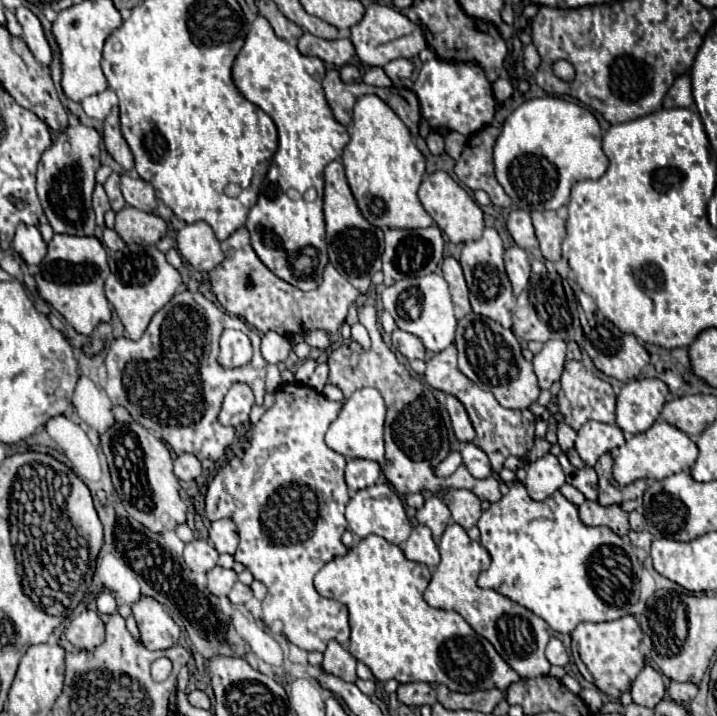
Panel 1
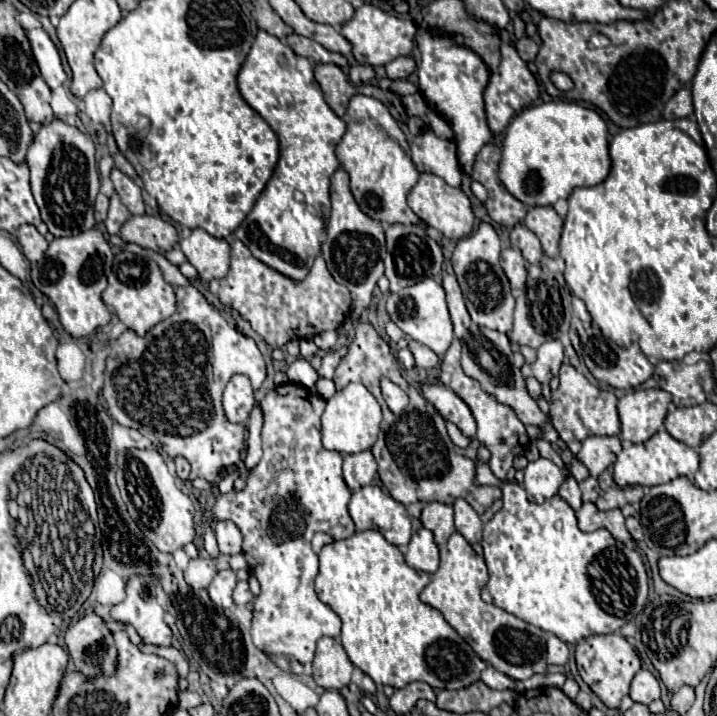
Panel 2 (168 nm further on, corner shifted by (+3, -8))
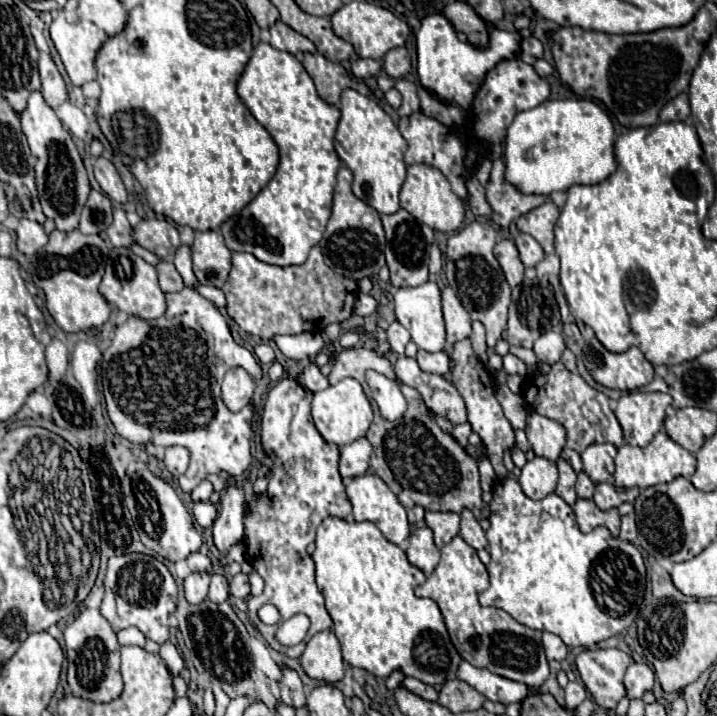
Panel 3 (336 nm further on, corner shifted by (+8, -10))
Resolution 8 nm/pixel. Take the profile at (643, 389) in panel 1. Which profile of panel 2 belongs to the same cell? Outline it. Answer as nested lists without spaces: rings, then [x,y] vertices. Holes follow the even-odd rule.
[[[652,388],[634,390],[618,400],[618,414],[622,422],[622,436],[634,444],[646,442],[662,426],[672,394]]]

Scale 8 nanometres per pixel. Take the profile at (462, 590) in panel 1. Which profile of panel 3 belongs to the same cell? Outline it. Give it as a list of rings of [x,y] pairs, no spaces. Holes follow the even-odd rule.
[[[455,536],[449,544],[441,548],[441,560],[437,568],[427,578],[427,582],[415,590],[415,594],[437,602],[449,632],[451,634],[455,632],[465,652],[475,658],[475,660],[467,660],[469,664],[487,668],[503,678],[523,682],[529,686],[529,690],[537,690],[549,678],[549,666],[541,646],[541,632],[523,626],[521,622],[513,620],[507,612],[499,608],[481,606],[477,602],[477,596],[479,590],[485,590],[487,586],[489,586],[489,576],[477,552],[461,536]],[[491,642],[493,642],[493,650],[491,650]]]

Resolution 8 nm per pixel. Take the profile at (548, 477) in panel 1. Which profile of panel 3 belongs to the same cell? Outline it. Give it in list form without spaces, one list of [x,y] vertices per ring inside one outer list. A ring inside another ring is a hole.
[[[535,456],[533,460],[529,460],[523,466],[519,484],[531,500],[543,500],[547,494],[551,494],[555,490],[555,484],[557,484],[555,462]]]

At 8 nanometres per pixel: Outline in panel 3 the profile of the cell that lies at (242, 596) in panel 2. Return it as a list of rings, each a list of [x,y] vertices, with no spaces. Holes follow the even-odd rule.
[[[245,574],[233,576],[233,580],[229,582],[229,594],[233,598],[243,598],[243,600],[249,596],[249,580]]]

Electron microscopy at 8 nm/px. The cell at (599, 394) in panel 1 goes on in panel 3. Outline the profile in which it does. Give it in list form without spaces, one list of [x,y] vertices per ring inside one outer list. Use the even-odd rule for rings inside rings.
[[[561,362],[553,364],[551,372],[547,376],[539,376],[539,380],[535,380],[533,386],[527,384],[523,398],[535,412],[559,422],[565,428],[567,446],[575,452],[583,452],[589,444],[595,442],[609,442],[617,448],[625,444],[621,426],[613,410],[609,408],[609,398],[603,392],[591,388],[579,374],[569,372]]]

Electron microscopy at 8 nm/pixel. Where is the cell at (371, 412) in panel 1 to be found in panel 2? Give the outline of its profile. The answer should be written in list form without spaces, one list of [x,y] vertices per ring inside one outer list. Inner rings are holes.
[[[350,382],[344,390],[338,390],[330,400],[326,400],[326,410],[322,414],[322,444],[326,450],[338,450],[342,454],[356,454],[370,450],[378,438],[382,422],[380,404],[360,382]]]

